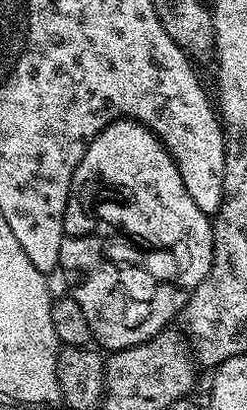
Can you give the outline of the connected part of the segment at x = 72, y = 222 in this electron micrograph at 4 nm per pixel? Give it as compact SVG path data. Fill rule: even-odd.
M118 119L106 129L102 129L102 133L98 133L95 143L91 143L86 149L78 169L74 169L68 204L64 210L64 236L62 237L59 266L59 270L64 271L65 277L68 278L69 288L67 287L67 290L72 299L78 301L82 314L86 316L86 322L90 324L93 340L97 344L100 342L99 346L105 352L111 353L150 341L159 331L165 330L171 324L168 322L175 315L177 318L183 312L184 307L188 304L188 298L194 293L194 289L198 289L198 285L202 285L206 273L210 273L213 251L212 219L206 213L202 213L202 209L198 209L198 205L194 205L190 193L186 193L186 185L182 185L182 173L176 162L173 161L172 154L160 144L160 138L149 127L144 127L133 119Z

